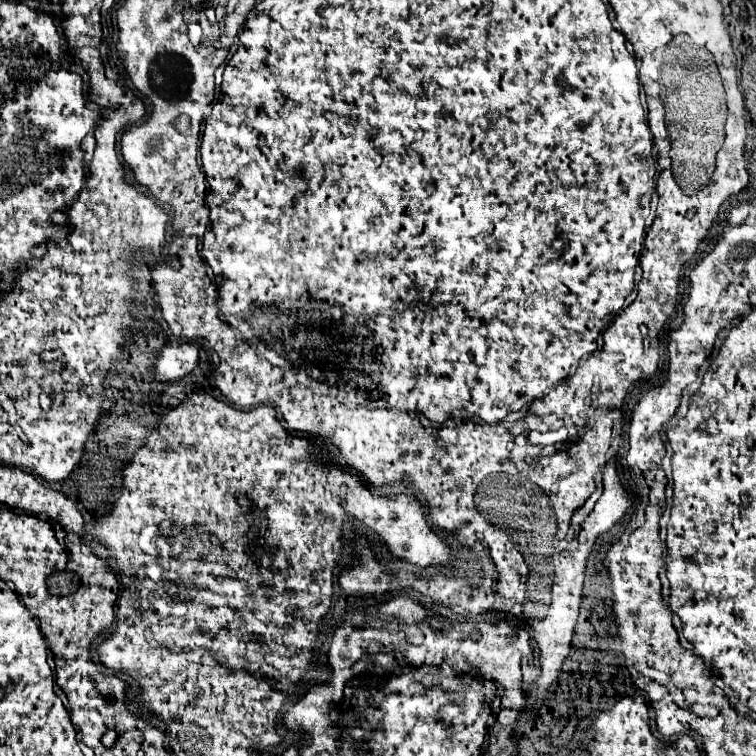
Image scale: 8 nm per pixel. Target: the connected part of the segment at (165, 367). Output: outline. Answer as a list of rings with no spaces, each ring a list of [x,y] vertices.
[[[191,343],[163,347],[155,363],[155,375],[161,381],[177,381],[188,375],[199,363],[199,348]]]

